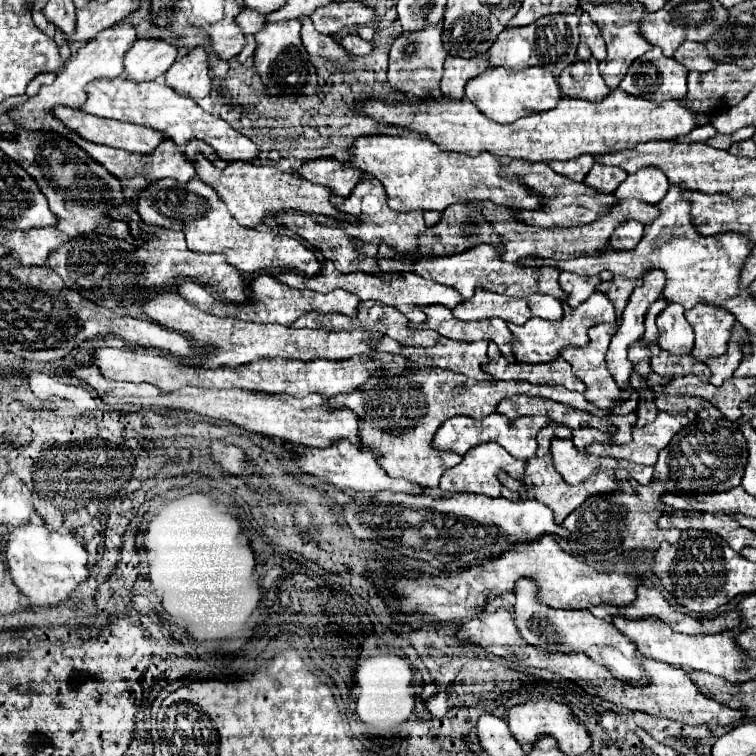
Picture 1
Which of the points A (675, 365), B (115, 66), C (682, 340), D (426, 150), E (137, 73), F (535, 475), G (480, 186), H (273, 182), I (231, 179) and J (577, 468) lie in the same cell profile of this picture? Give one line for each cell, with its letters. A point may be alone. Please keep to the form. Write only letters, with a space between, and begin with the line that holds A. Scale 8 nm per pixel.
A
B
C
D G
E
F
H I
J

